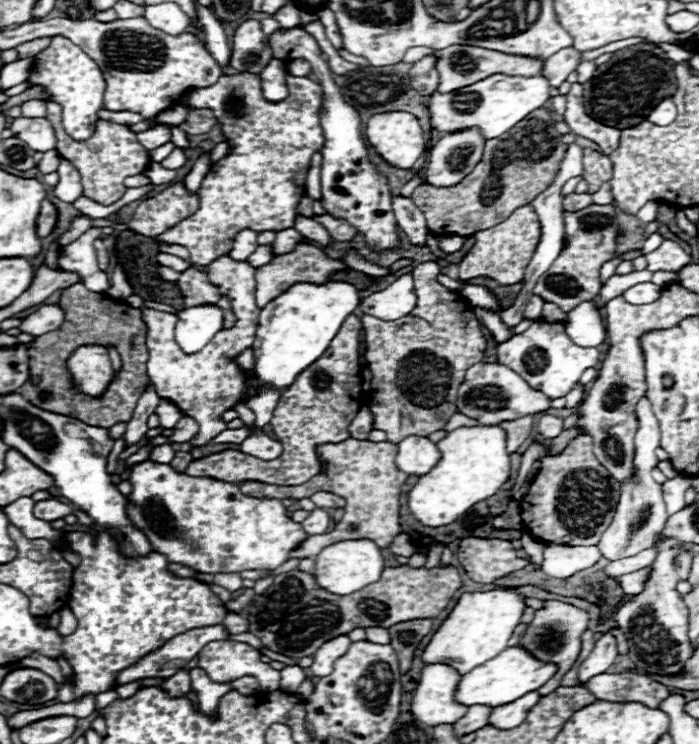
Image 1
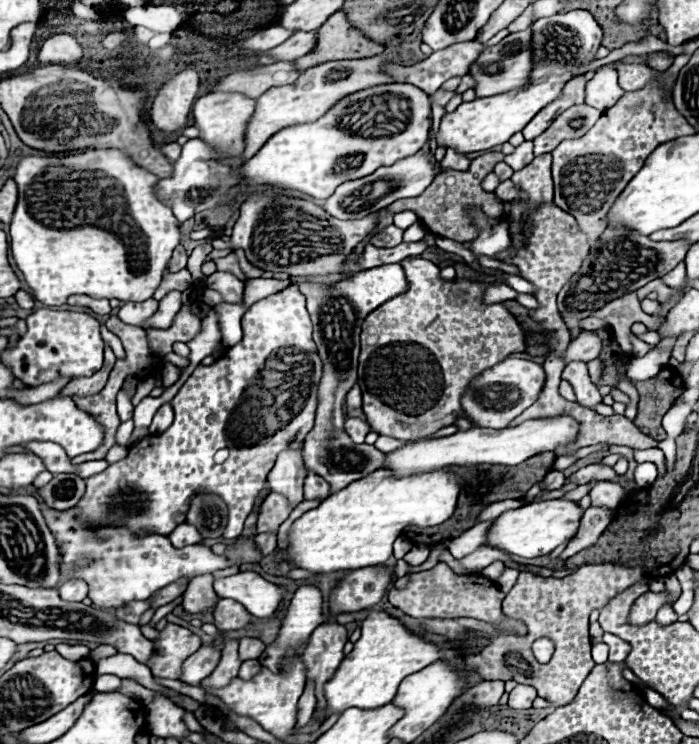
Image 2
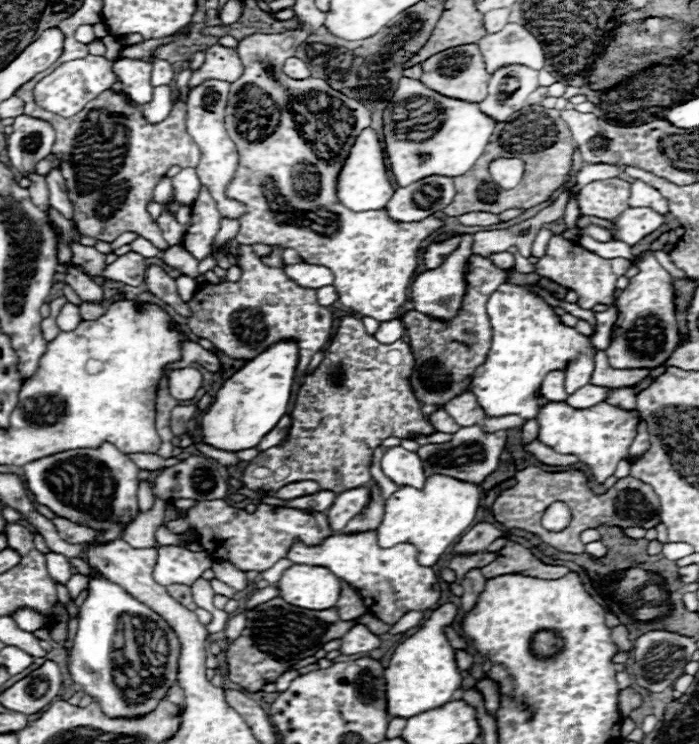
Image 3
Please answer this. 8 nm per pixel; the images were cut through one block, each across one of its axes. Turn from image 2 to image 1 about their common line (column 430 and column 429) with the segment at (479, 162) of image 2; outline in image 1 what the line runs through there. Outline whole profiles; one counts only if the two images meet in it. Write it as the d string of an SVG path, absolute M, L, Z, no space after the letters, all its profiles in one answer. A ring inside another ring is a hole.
M542 108L528 114L528 118L518 122L500 138L488 140L484 158L462 182L448 188L436 188L422 182L412 192L412 200L420 206L420 210L424 210L428 230L432 234L470 236L478 230L488 230L504 222L516 208L530 204L536 194L540 194L540 190L546 190L546 186L550 186L556 176L564 152L566 144L560 142L558 132L554 130L554 118L550 116L550 110Z

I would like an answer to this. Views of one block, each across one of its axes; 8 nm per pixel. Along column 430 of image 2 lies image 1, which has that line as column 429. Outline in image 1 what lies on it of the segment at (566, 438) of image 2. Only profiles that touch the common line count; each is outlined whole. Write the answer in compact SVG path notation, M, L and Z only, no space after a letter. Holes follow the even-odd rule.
M408 436L402 442L398 442L398 454L396 454L396 466L410 474L422 476L432 470L440 460L440 450L436 444L424 436Z

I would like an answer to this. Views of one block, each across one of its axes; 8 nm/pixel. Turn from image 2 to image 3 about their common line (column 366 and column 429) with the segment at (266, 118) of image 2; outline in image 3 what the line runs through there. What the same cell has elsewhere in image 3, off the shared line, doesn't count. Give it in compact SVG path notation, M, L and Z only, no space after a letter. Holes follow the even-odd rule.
M464 44L464 46L448 48L440 54L430 56L428 60L424 60L422 68L424 68L424 74L422 74L420 82L424 82L428 88L436 90L438 94L444 94L448 98L460 98L466 102L482 102L488 96L490 74L486 70L478 44Z

